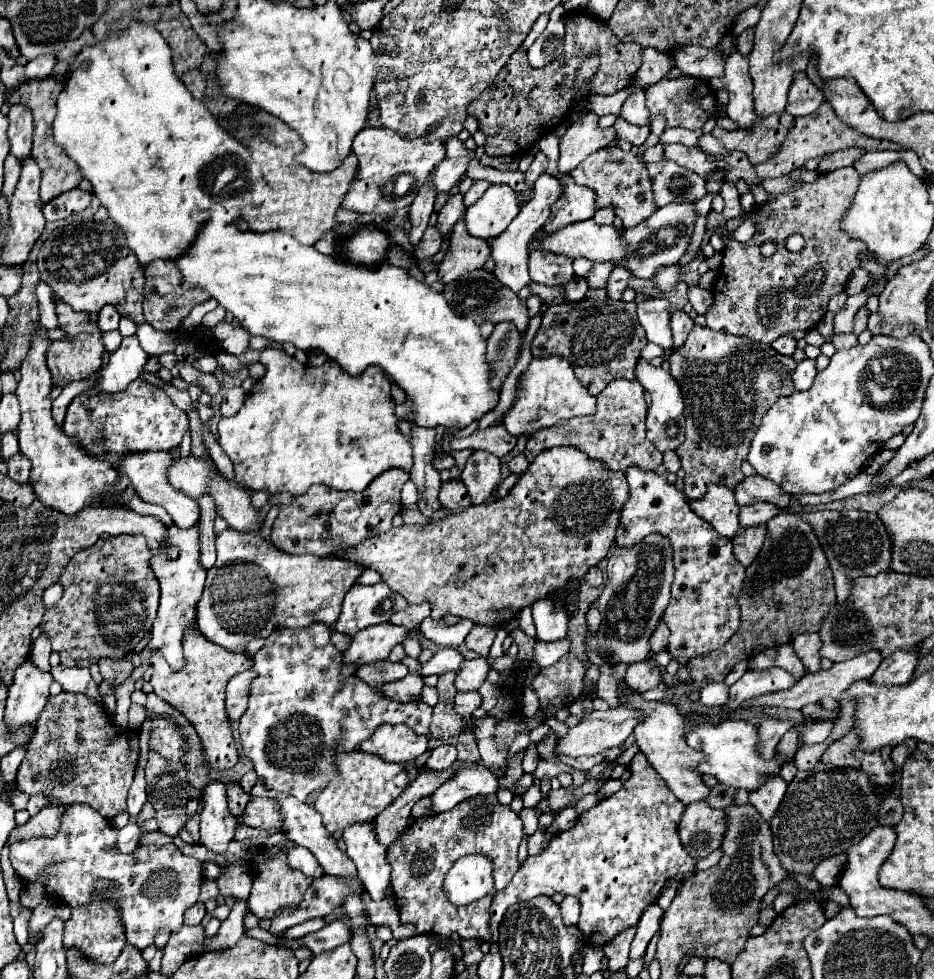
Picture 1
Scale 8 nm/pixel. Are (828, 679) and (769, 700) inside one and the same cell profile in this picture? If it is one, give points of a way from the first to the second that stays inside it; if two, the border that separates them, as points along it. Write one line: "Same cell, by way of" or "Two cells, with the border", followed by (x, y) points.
Same cell, by way of (805, 686)

